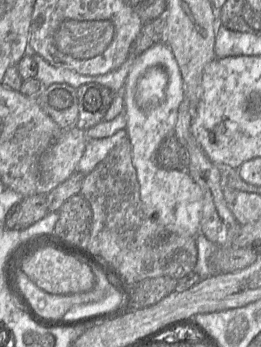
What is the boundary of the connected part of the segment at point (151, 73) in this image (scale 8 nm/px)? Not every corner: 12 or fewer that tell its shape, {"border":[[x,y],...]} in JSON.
{"border":[[149,68],[136,88],[136,102],[151,111],[166,99],[168,74]]}

